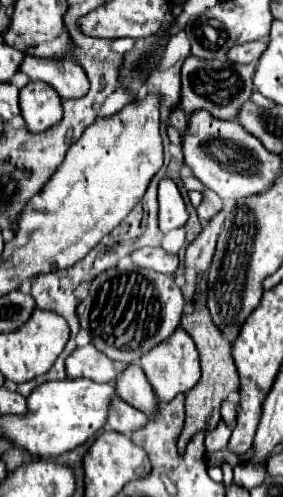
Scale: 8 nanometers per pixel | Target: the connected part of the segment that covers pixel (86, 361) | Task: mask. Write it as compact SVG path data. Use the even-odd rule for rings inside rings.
M87 344L83 348L75 348L67 360L67 378L89 378L93 382L113 382L117 372L111 370L111 360L101 354L93 344Z

